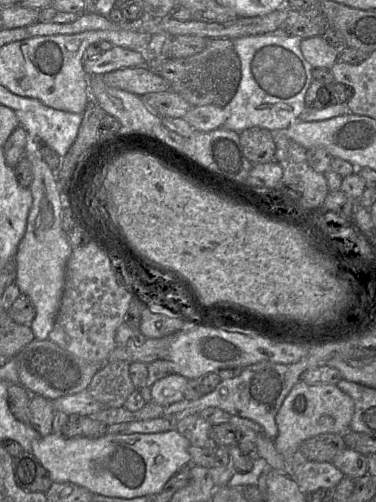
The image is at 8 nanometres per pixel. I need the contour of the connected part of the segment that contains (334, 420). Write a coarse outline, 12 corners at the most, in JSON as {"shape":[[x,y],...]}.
{"shape":[[337,385],[293,386],[276,415],[277,451],[292,467],[302,442],[350,431]]}

